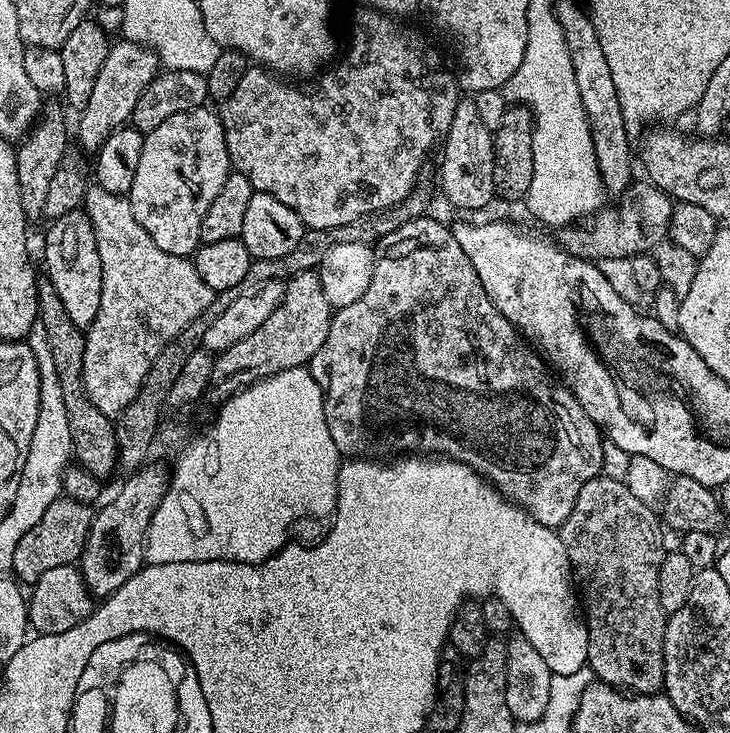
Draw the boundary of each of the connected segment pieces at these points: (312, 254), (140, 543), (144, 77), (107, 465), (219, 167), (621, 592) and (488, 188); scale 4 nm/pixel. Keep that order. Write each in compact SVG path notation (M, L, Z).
M423 186L413 188L412 192L401 204L394 208L385 208L382 212L373 212L370 216L364 216L363 219L346 226L338 226L330 230L308 230L305 231L302 242L277 260L253 260L248 271L248 284L257 284L267 280L278 280L281 278L291 278L300 272L307 272L315 269L320 263L320 259L326 254L326 250L335 244L345 244L346 242L358 242L359 244L375 245L386 234L406 226L406 222L419 220L425 215L428 208L428 192Z
M152 463L133 471L129 475L132 477L117 490L116 497L93 515L90 534L78 561L82 578L93 597L112 595L146 563L144 544L148 540L150 518L154 518L154 510L158 510L170 483L169 469Z
M117 40L117 44L115 41L109 47L106 62L102 62L102 70L98 70L94 90L90 90L90 98L79 113L80 144L84 148L92 148L91 150L100 149L114 129L131 121L134 106L138 106L138 98L142 98L142 90L150 86L150 82L162 68L160 59L151 48L135 44L132 40Z
M46 278L37 279L38 322L42 330L46 330L46 338L50 342L50 355L54 358L54 367L58 373L58 382L62 385L62 403L66 406L66 419L70 422L70 438L75 463L91 476L105 478L112 471L117 471L120 451L116 437L116 425L113 417L102 414L90 396L86 394L84 375L82 374L82 358L84 357L84 332L66 314L62 306L62 298L58 298L58 290Z
M205 106L174 114L174 118L166 118L162 126L150 130L144 138L142 158L127 198L138 226L166 254L188 258L200 247L202 218L206 218L210 202L218 198L218 190L222 190L222 182L226 182L230 171L226 134L219 115L210 109Z
M598 475L590 478L586 486L582 486L582 491L578 493L578 499L574 502L574 510L570 510L570 518L560 525L560 541L562 546L566 546L568 562L572 565L572 574L575 583L578 585L579 595L582 597L582 615L588 625L588 662L587 667L591 668L592 675L597 681L619 688L629 694L638 696L650 696L659 693L664 686L663 680L663 635L666 634L668 616L662 610L660 599L658 598L658 570L662 570L662 562L666 545L664 545L664 532L661 517L656 517L657 509L653 505L640 501L627 488L624 480L616 480L612 476Z
M461 98L454 110L454 118L448 124L444 140L444 161L440 164L440 188L444 196L456 208L465 208L468 212L476 212L479 208L487 206L496 196L494 186L494 134L482 126L482 118L478 114L478 106L475 99Z

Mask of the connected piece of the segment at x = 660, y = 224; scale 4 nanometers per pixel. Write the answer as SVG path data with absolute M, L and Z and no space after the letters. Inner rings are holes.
M633 182L618 197L620 213L600 210L591 217L589 228L568 226L558 236L565 252L581 258L602 260L623 260L647 253L649 250L669 239L674 201L663 188L651 182Z

